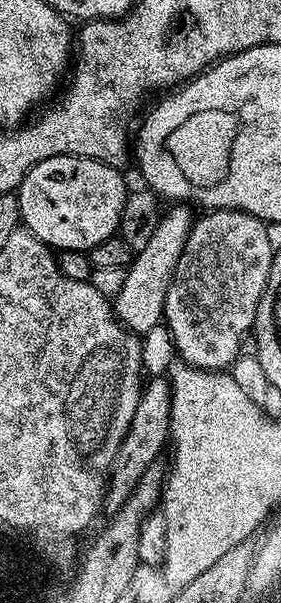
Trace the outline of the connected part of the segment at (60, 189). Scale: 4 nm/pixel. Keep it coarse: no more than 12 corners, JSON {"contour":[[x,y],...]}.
{"contour":[[52,156],[18,186],[21,225],[55,251],[115,237],[123,171]]}

